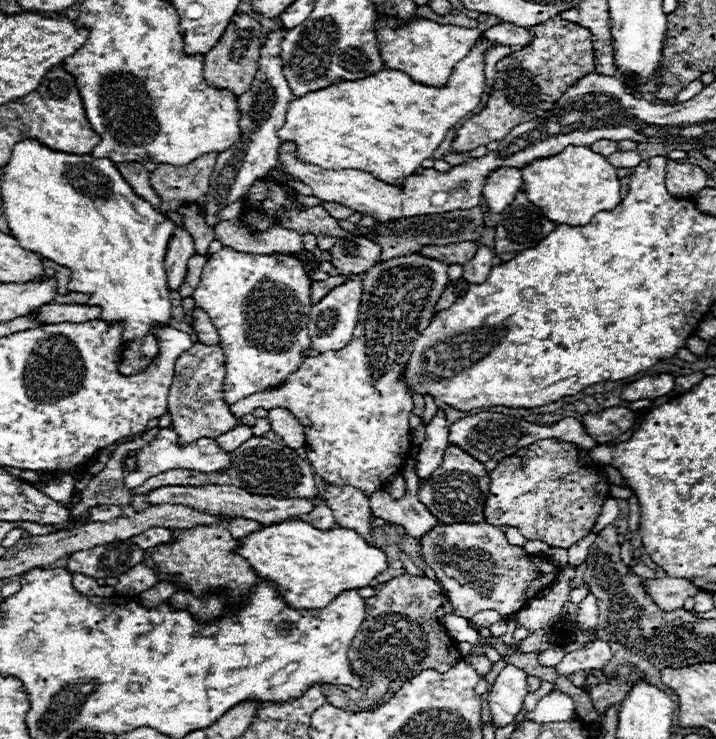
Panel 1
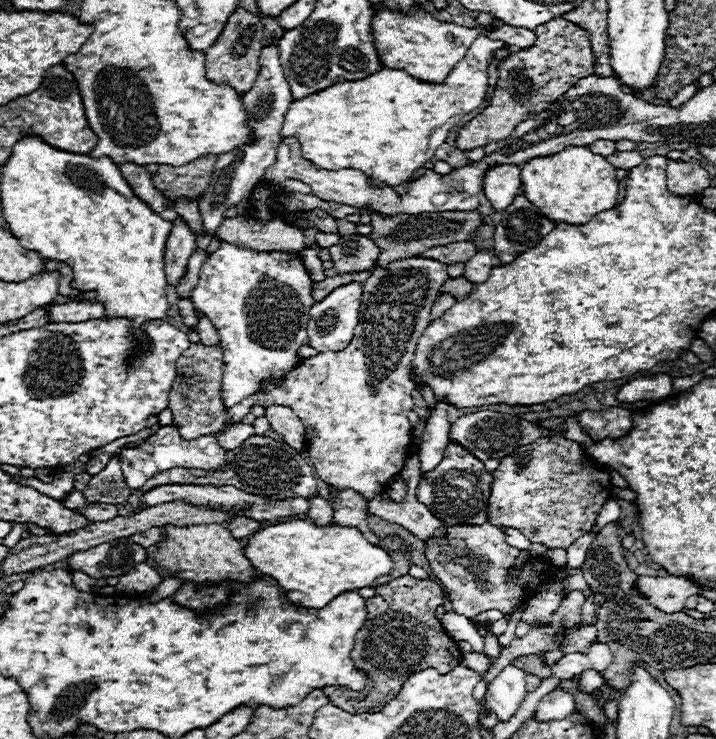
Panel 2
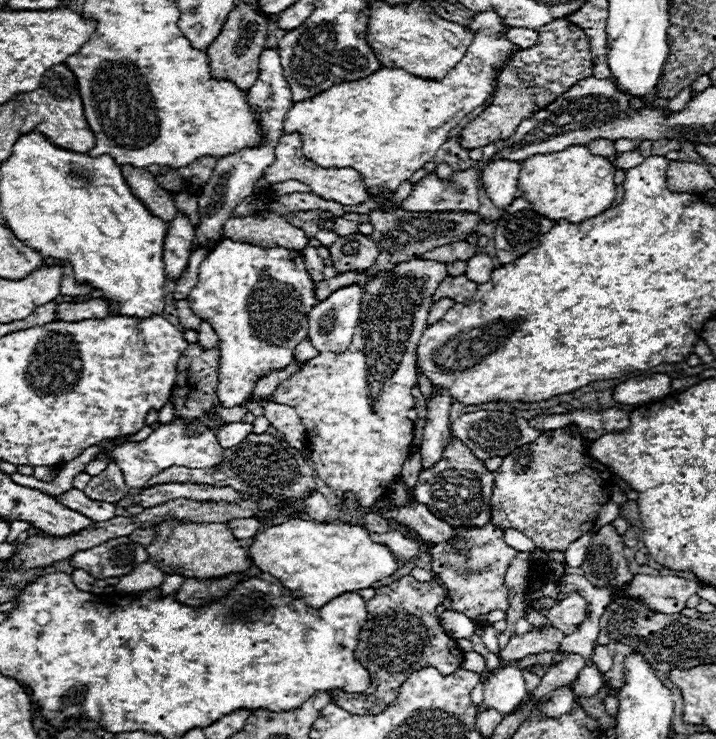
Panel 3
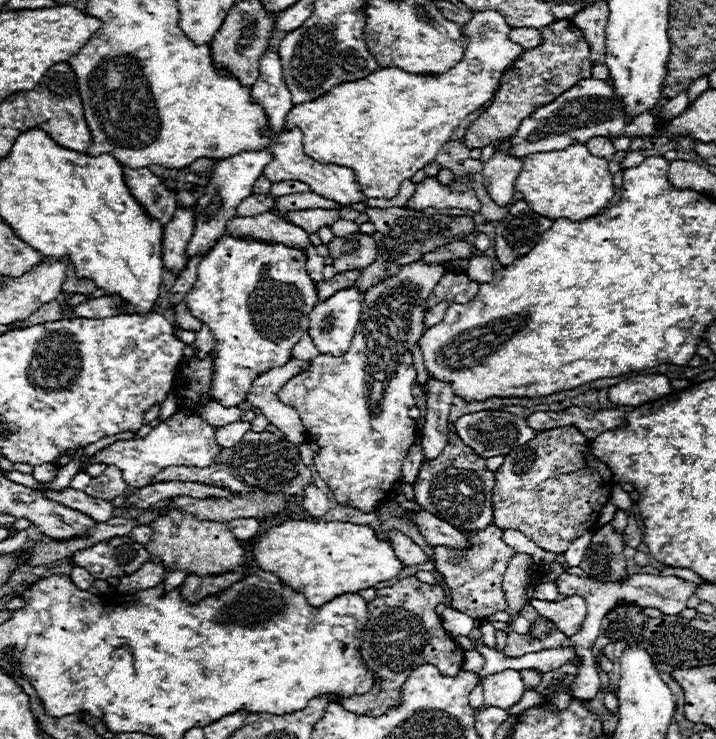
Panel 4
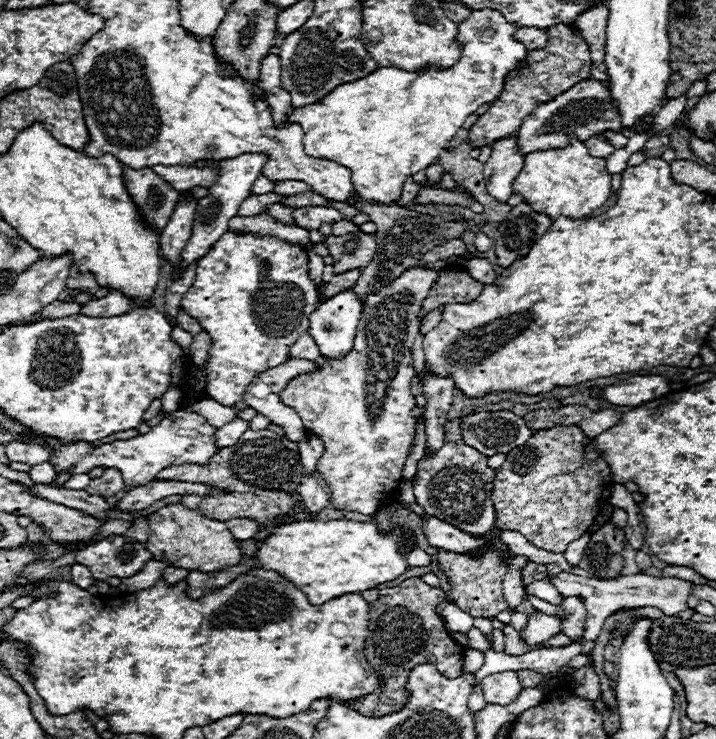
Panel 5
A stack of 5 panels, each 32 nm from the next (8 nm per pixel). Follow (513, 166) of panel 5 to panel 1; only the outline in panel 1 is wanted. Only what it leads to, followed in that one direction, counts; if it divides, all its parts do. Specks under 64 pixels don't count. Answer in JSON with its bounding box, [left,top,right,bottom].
[484,168,522,214]

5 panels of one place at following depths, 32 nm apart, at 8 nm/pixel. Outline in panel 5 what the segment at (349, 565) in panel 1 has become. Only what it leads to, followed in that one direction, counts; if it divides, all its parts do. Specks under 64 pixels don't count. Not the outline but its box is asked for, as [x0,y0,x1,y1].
[256,520,406,606]

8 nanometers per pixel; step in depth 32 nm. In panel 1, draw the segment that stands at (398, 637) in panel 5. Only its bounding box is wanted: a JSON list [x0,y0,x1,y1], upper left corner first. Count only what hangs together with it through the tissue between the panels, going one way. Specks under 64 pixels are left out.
[322,574,462,712]

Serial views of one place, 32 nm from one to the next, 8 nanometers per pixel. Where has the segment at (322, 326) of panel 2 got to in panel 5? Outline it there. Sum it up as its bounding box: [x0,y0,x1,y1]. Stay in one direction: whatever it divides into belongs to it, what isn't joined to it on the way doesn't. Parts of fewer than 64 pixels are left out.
[308,290,362,358]

